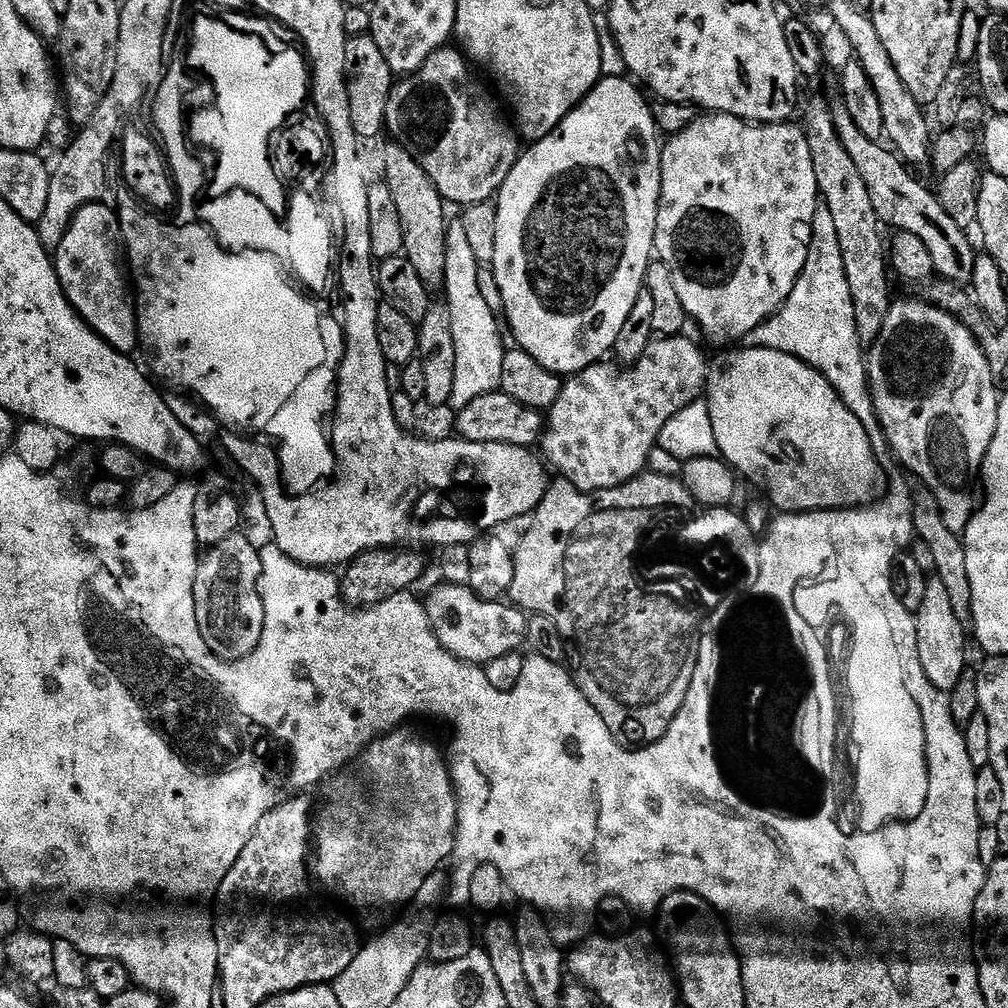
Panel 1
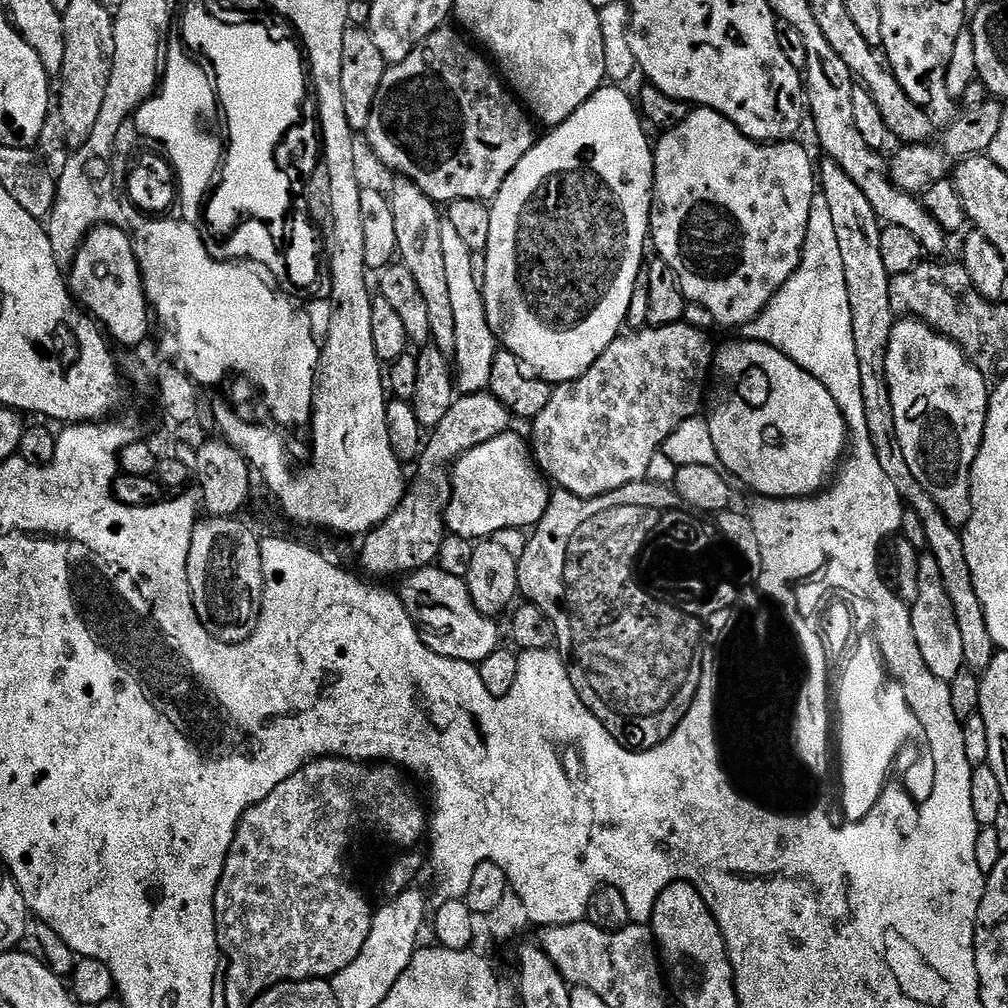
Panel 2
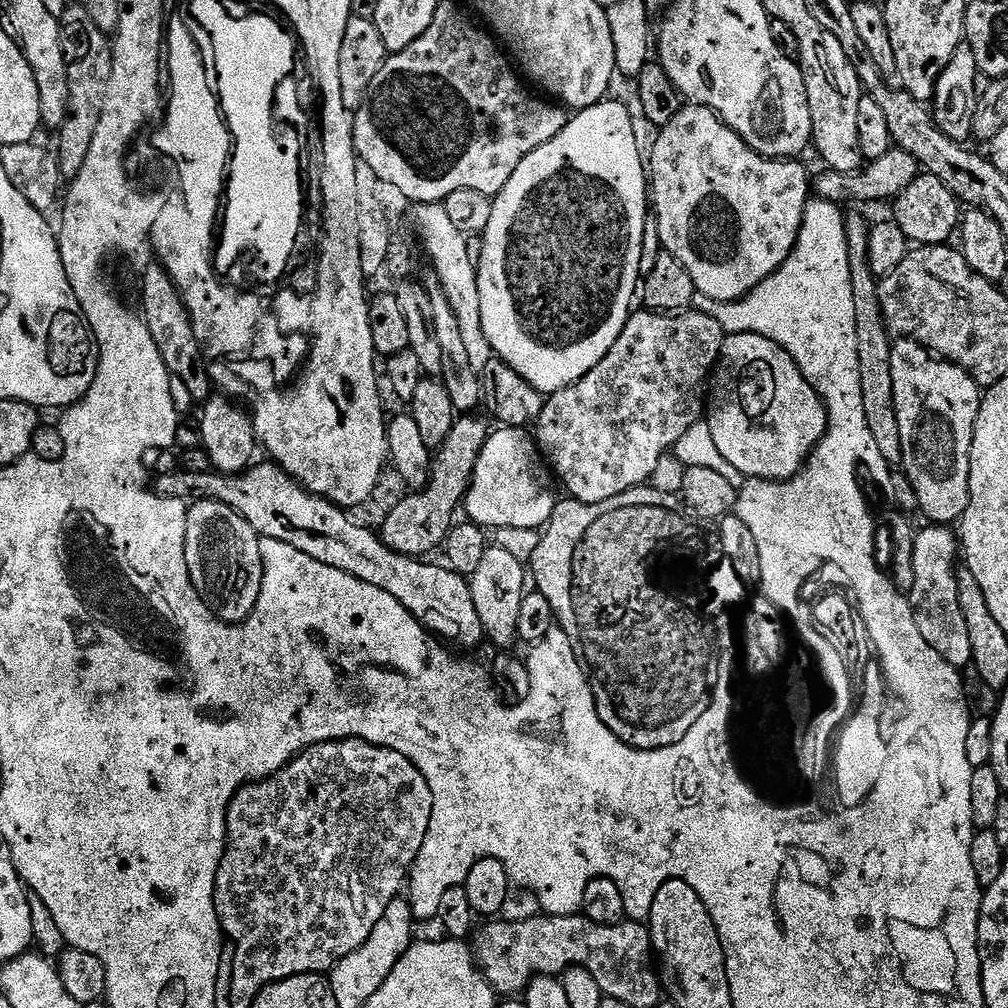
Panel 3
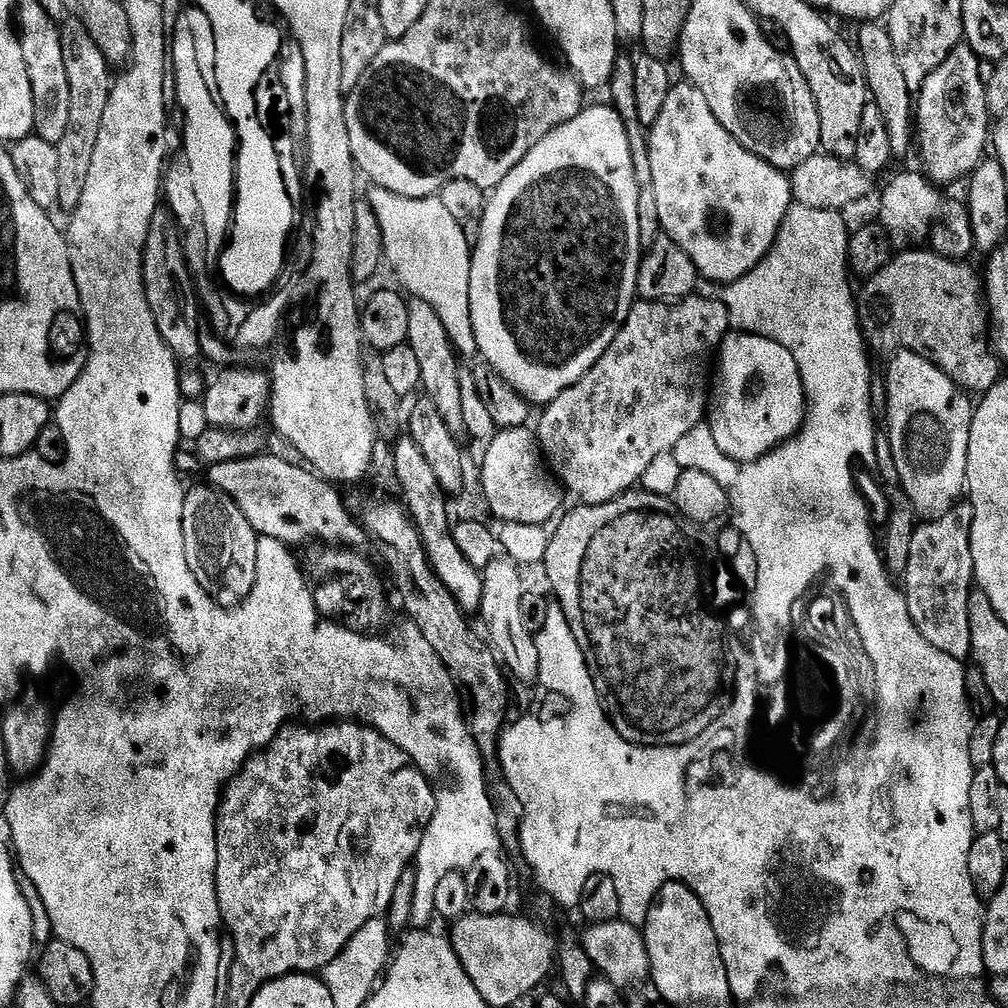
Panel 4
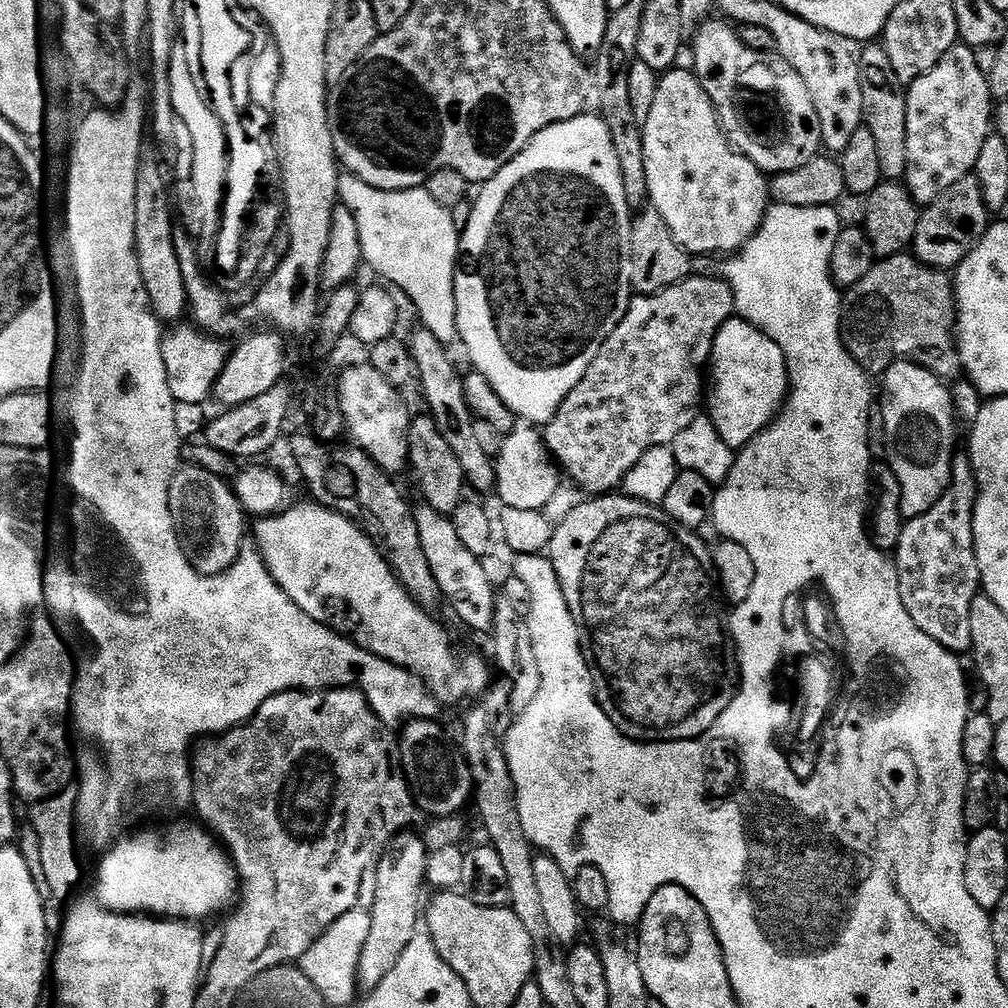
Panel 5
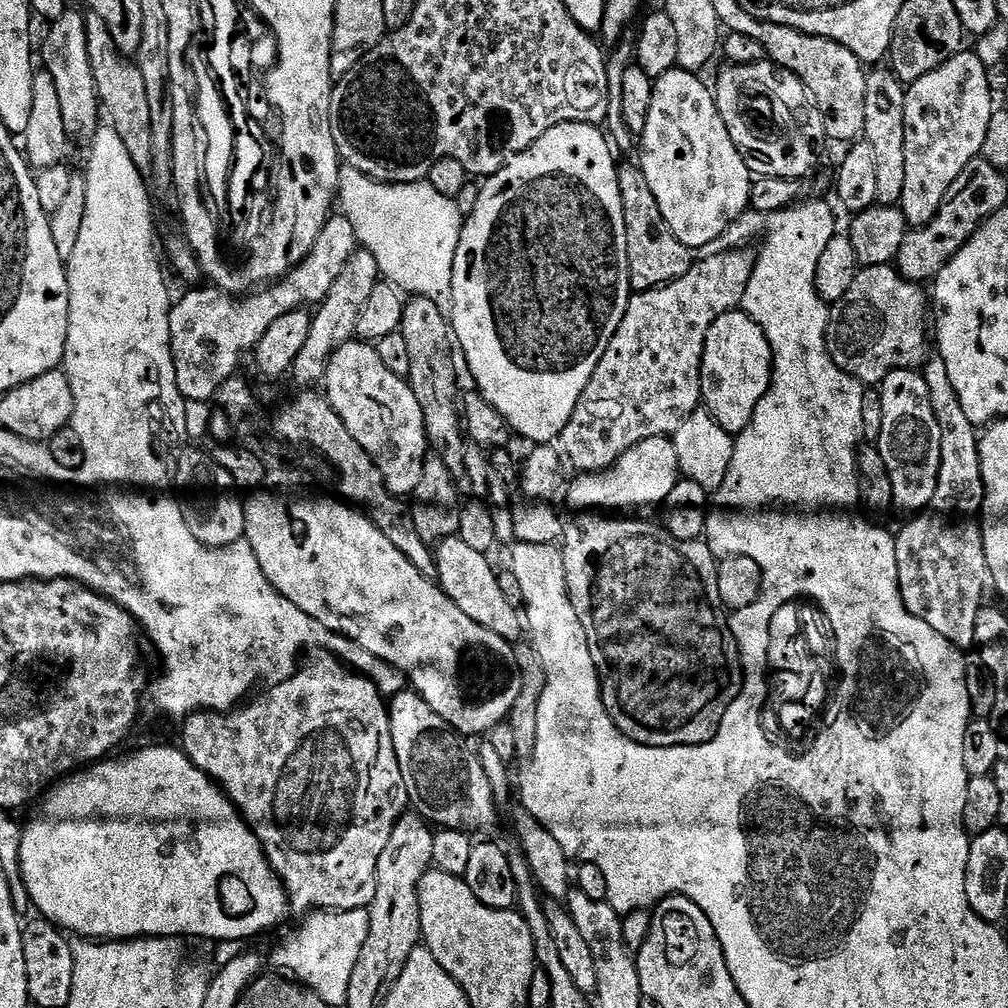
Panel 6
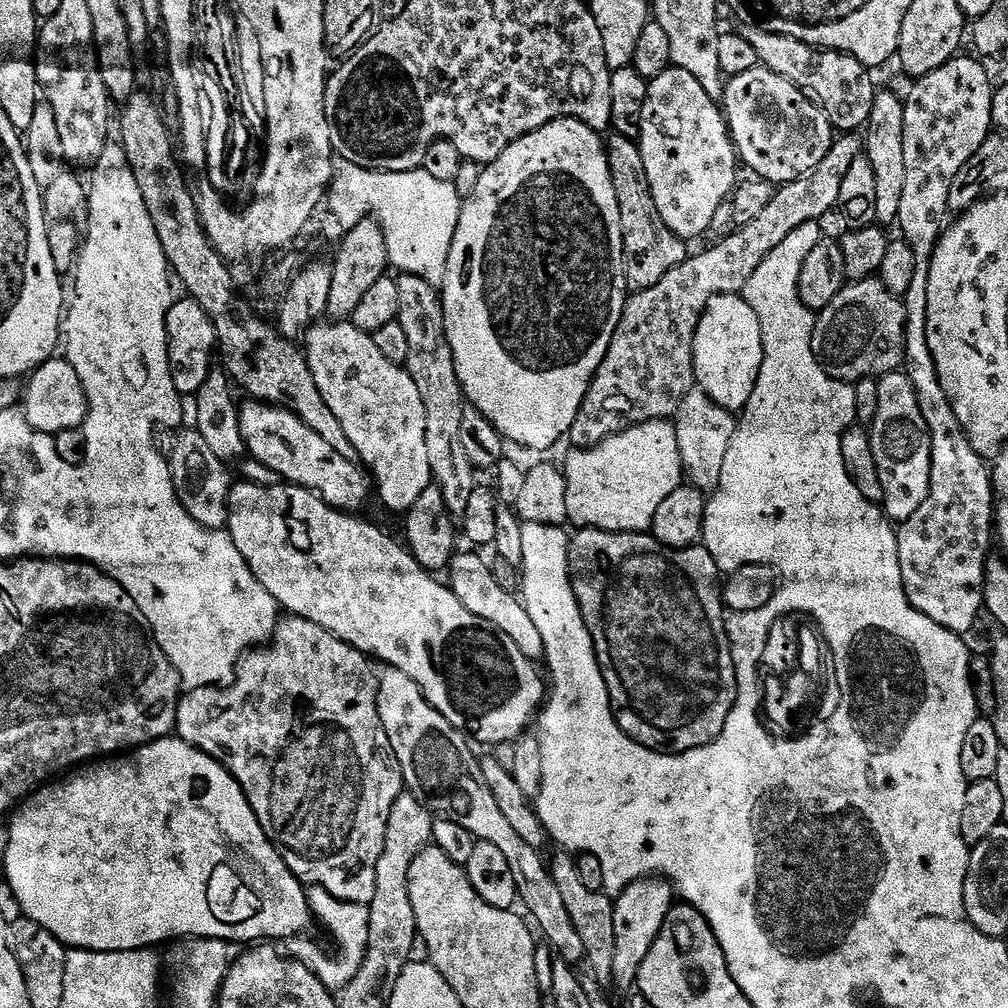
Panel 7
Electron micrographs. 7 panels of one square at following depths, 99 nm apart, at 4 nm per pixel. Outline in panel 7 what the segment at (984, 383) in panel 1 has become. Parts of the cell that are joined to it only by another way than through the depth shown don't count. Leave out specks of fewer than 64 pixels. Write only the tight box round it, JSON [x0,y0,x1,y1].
[868,370,930,522]

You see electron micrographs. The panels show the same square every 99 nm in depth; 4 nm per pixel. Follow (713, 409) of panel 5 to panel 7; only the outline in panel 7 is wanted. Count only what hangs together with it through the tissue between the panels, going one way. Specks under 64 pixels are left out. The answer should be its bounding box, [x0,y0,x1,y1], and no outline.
[692,294,762,414]

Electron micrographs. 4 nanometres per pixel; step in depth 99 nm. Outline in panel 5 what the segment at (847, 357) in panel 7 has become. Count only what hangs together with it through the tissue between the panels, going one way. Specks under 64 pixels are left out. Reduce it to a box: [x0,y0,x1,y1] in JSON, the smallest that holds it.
[840,254,960,378]

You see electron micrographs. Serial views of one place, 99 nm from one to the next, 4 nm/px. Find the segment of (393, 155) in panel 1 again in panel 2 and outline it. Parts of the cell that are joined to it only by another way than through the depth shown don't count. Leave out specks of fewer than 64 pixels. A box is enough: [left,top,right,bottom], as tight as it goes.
[388,178,456,358]

